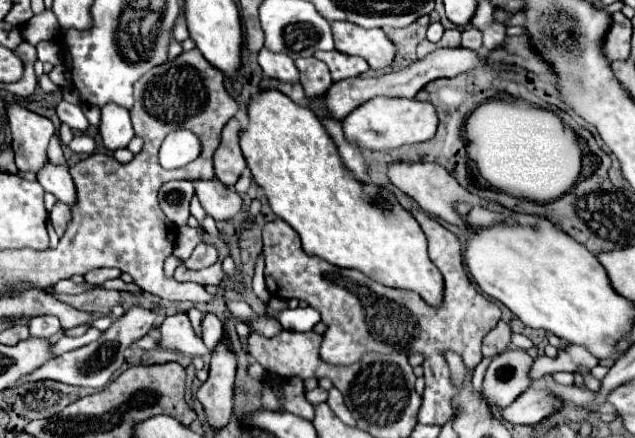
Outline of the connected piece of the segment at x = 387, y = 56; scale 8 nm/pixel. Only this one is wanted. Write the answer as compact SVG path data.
M333 21L333 39L337 51L363 57L371 69L389 67L397 53L395 43L379 27L363 29L349 21Z

